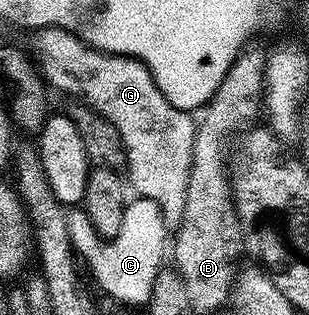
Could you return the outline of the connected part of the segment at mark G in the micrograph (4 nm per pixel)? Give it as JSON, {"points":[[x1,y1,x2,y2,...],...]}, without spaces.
{"points":[[46,26,43,29,39,29,35,32,36,37,36,51,39,57,36,57,39,70,43,76,43,80,48,82,53,88,54,86,62,91,76,91,78,93,84,92,85,97,91,102,88,102,97,112,102,112,105,119,109,124,112,124,121,132,121,140,128,146,134,145,131,149,128,149,128,157,131,161,134,160,134,173,138,177,154,177,154,186,150,189,150,201,153,204,158,205,162,209,162,214,166,220,167,225,171,227,177,227,182,224,182,216,184,211,188,207,188,190,190,188,190,175,192,172,192,162,194,160,194,131,196,128,195,122,192,120,189,112,177,109,174,105,171,105,170,100,167,99,161,91,158,90,158,84,154,81,154,75,137,59,131,59,125,55,109,55,103,53,101,50,95,49,93,46,87,45,81,38,75,36,73,33,68,32,66,29,62,29,58,26]]}

